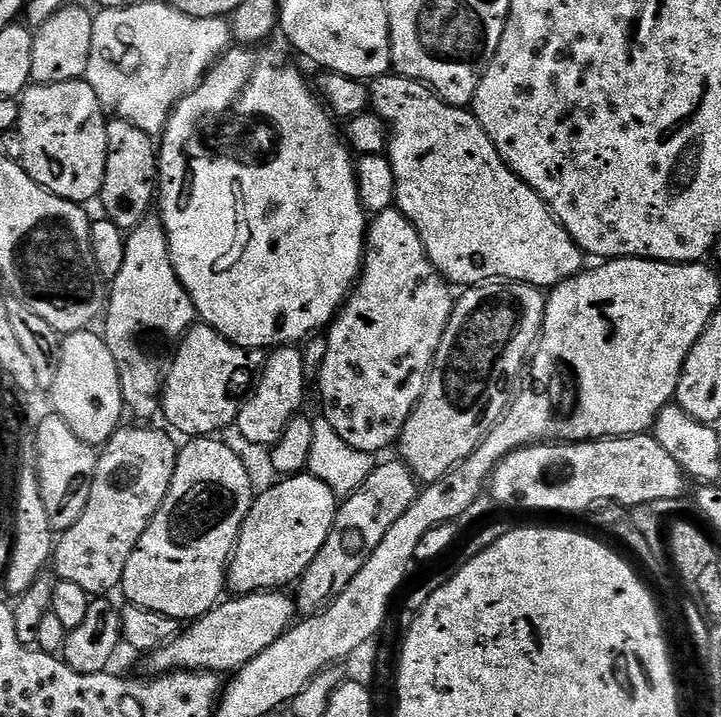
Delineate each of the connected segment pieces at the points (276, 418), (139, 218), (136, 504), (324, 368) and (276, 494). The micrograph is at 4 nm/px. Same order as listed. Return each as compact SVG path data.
M280 346L265 359L264 367L260 369L255 381L254 391L241 403L234 425L235 431L240 431L240 436L246 443L276 445L291 420L303 409L300 408L304 404L306 385L303 358L304 353L299 347Z
M115 118L108 121L106 146L106 178L102 182L98 204L104 207L106 219L127 234L150 215L157 203L158 148L153 137L138 130L138 126Z
M121 426L102 451L96 457L96 473L90 486L90 498L86 502L86 510L82 510L82 518L74 522L74 526L63 529L59 533L51 563L56 564L56 576L66 582L75 582L86 590L93 598L104 598L121 587L124 582L124 571L130 554L138 546L138 538L150 526L154 514L162 506L166 494L170 490L170 482L174 478L176 453L175 444L167 431L159 432L156 428L127 428Z
M393 206L385 212L377 212L371 217L368 225L368 234L364 242L364 266L360 269L359 281L352 295L349 296L347 304L341 308L340 315L326 329L326 356L322 359L318 377L320 400L324 403L323 419L328 420L330 426L334 426L334 431L342 437L342 442L346 442L346 446L354 446L354 450L380 454L383 453L383 448L388 448L391 444L393 447L399 441L402 430L406 426L414 406L422 398L424 387L428 381L428 374L432 370L432 363L436 357L436 351L442 342L442 334L448 325L448 319L452 313L454 303L454 292L452 296L451 291L453 292L453 289L448 281L429 262L418 230L414 230L414 226L402 215L399 208Z
M310 474L289 475L287 478L277 479L273 488L257 495L252 501L252 509L240 531L236 543L236 551L228 566L227 587L233 588L233 593L249 596L252 592L270 592L284 590L295 585L300 575L318 558L318 550L326 546L326 538L330 538L330 530L334 526L338 497L326 482L314 478Z

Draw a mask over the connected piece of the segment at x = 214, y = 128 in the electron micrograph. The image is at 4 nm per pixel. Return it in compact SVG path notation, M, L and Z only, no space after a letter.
M228 104L228 108L203 112L196 119L196 124L192 124L192 136L184 140L182 159L188 160L188 164L208 160L208 164L223 162L240 164L240 168L272 168L272 164L280 160L280 152L284 152L284 132L272 116L264 112L243 112Z

